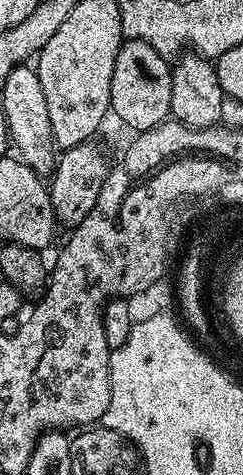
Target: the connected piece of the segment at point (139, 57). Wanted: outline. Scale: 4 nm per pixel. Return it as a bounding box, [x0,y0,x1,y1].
[110,38,173,131]

